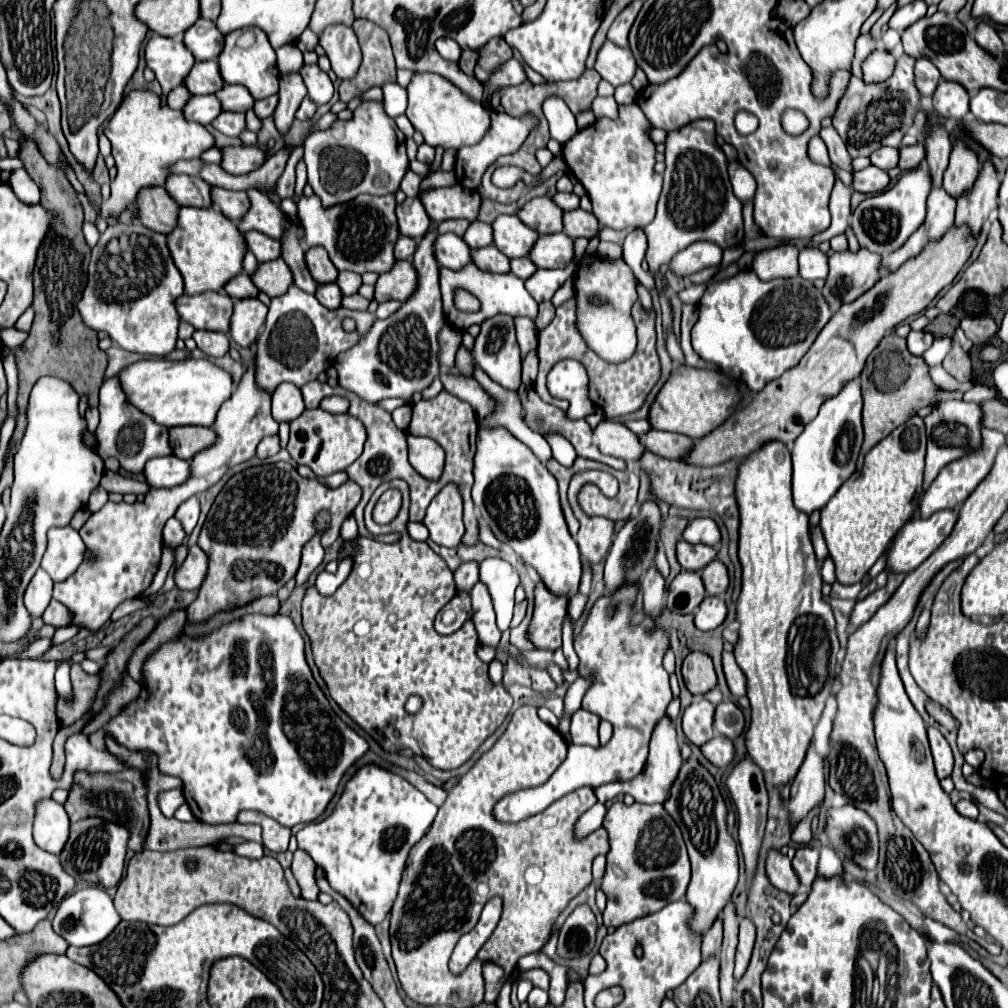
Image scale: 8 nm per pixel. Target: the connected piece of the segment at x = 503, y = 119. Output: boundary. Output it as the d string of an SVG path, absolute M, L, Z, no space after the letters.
M492 112L492 126L488 130L488 134L474 146L464 146L458 150L458 156L456 156L456 176L458 176L458 182L468 188L468 190L478 190L480 184L482 184L482 176L486 172L486 168L490 164L496 162L498 156L504 156L504 154L512 154L516 152L522 142L526 140L526 136L530 134L534 126L534 118L532 116L524 116L524 118L512 118L504 112Z

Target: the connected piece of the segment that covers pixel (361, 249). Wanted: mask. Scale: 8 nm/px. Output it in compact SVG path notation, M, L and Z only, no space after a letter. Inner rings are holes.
M360 194L356 200L346 204L336 204L332 208L324 208L322 200L312 196L300 196L298 200L298 216L304 226L304 244L322 246L328 250L330 260L338 270L350 270L356 274L364 272L388 272L396 258L394 258L394 244L400 236L398 222L396 222L396 198L394 194L388 196L370 196Z

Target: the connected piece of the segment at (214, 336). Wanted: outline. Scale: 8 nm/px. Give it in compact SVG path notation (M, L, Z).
M196 330L192 336L198 344L198 348L206 354L206 356L224 356L228 352L228 338L222 332L208 332L208 330Z

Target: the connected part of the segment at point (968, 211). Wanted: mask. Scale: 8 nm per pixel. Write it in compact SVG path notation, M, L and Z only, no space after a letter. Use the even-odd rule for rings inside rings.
M986 162L978 174L972 190L964 192L958 198L954 226L968 226L972 236L980 234L984 218L996 208L998 198L998 174L990 162Z

